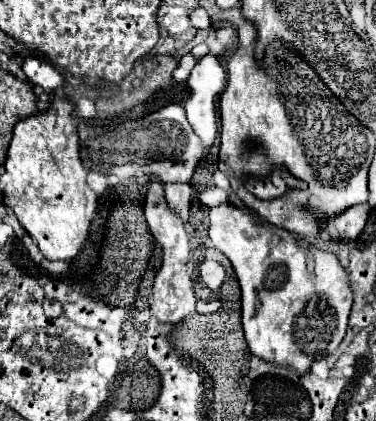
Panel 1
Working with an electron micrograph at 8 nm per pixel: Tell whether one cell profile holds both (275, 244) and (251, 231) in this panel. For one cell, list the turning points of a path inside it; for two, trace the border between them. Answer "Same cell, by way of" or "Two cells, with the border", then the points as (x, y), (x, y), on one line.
Same cell, by way of (267, 233)

